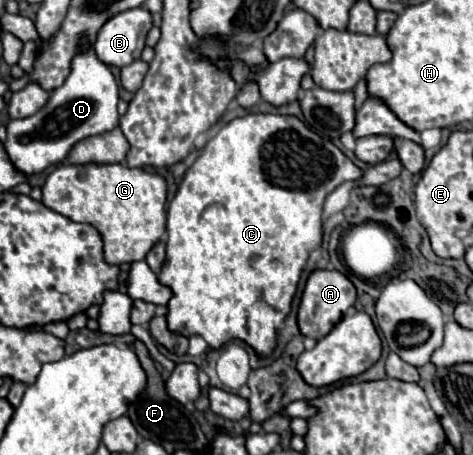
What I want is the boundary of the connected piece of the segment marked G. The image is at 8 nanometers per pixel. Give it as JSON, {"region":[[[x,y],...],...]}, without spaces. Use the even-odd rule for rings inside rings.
{"region":[[[62,164],[42,186],[42,204],[72,222],[92,224],[104,242],[108,264],[144,260],[166,232],[166,182],[162,176],[122,164]]]}

